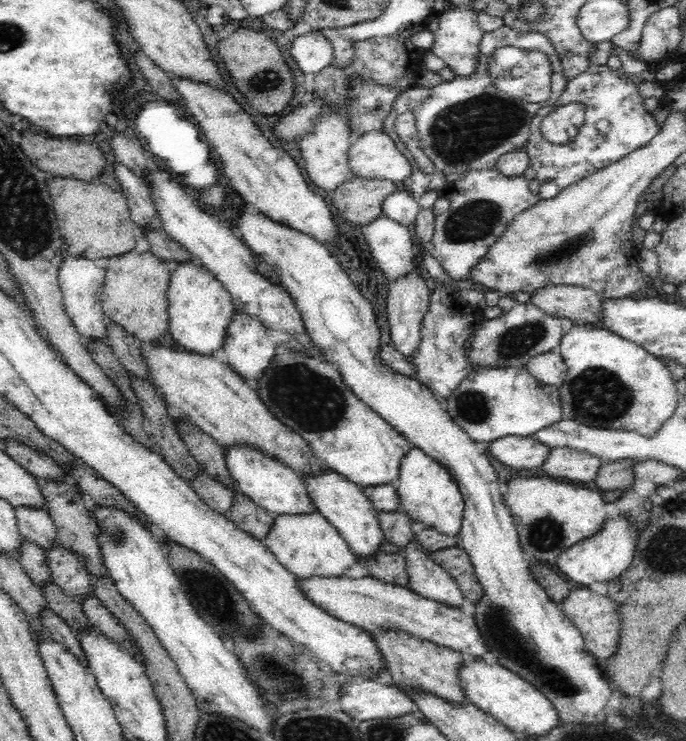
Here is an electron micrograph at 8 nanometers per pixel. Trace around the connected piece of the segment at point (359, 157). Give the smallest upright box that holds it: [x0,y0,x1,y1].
[349,128,412,184]

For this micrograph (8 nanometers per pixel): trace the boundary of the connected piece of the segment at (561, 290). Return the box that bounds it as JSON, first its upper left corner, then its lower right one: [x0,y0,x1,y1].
[530,286,604,327]

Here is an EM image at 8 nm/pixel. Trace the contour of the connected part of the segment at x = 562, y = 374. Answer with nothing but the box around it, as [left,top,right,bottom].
[525,346,568,386]

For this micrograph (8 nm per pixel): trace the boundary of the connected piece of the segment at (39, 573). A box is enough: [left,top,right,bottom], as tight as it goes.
[18,540,54,587]

